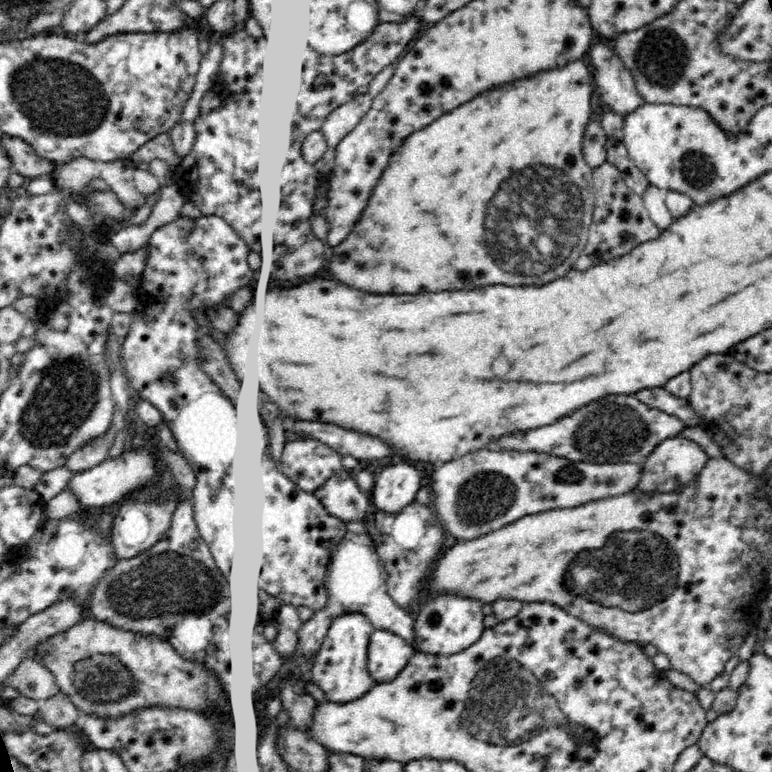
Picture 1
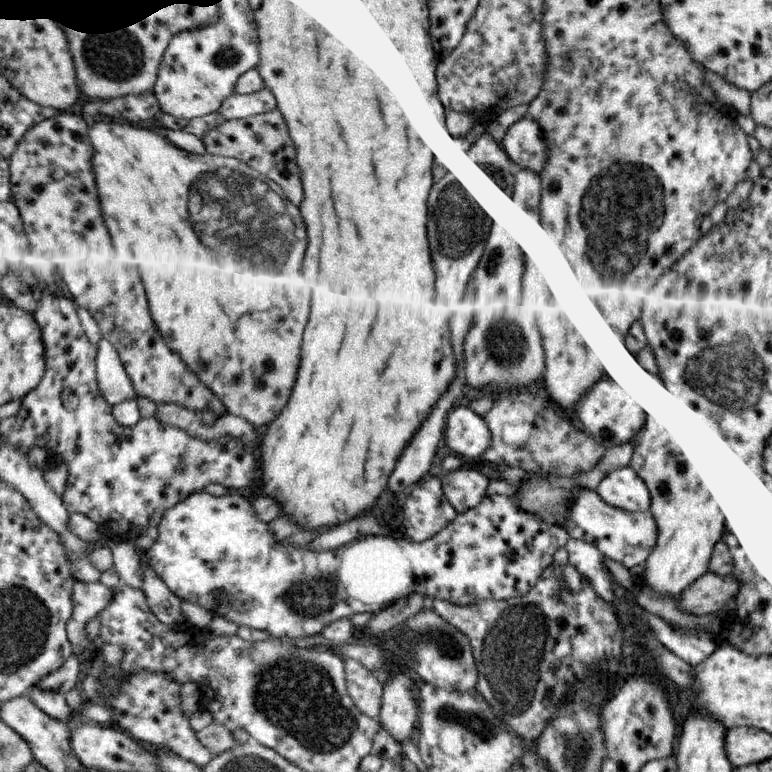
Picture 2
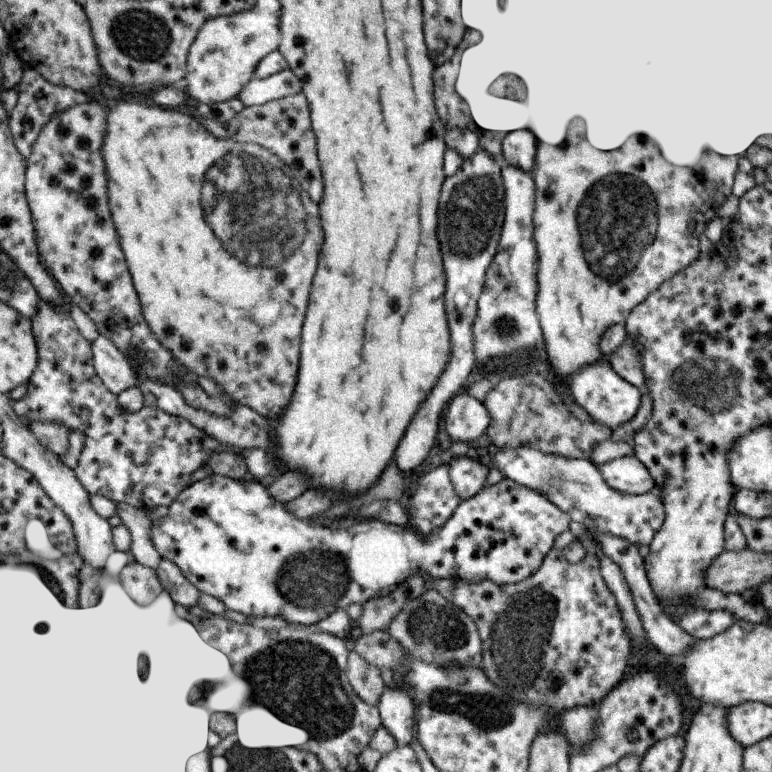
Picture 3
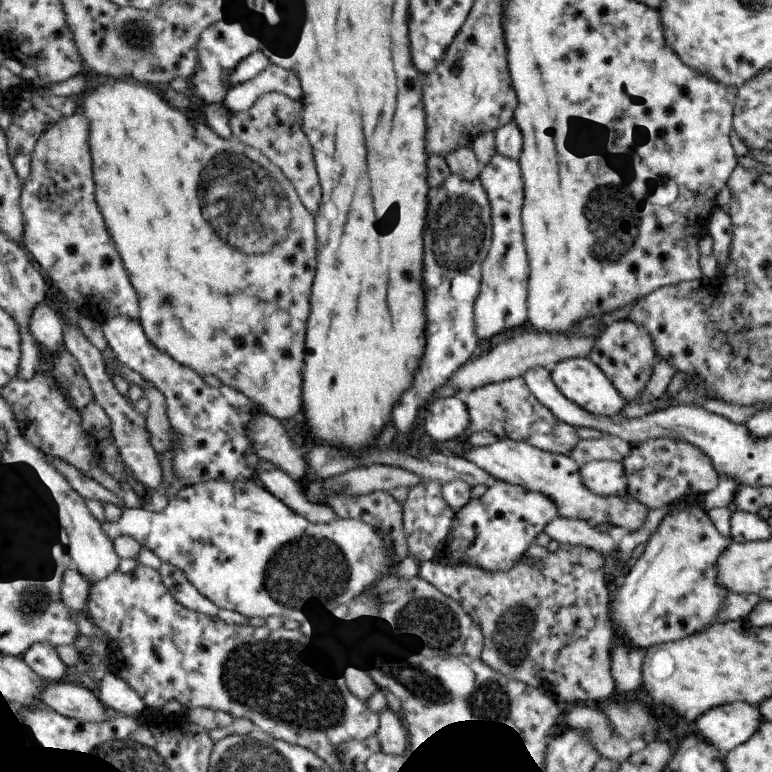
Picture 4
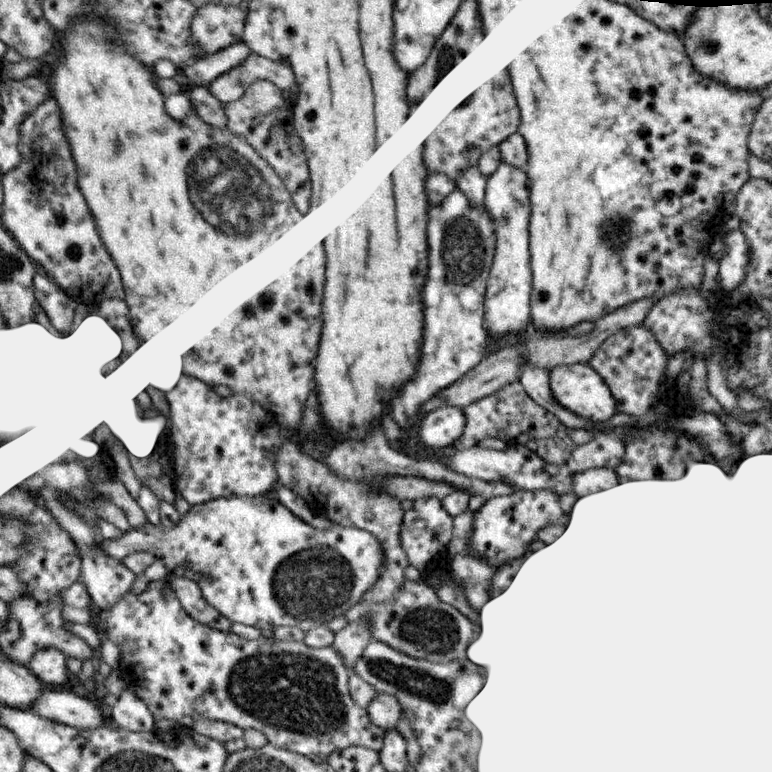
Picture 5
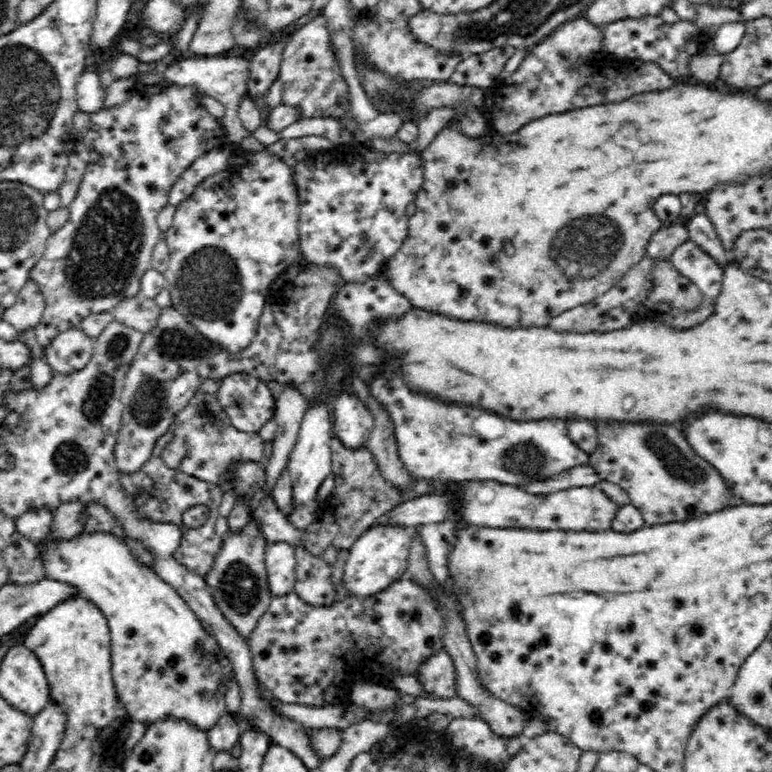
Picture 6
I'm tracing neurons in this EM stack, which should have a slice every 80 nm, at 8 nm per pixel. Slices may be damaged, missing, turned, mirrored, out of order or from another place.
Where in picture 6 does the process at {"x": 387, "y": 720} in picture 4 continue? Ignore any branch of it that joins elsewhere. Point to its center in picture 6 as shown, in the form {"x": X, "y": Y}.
{"x": 10, "y": 355}

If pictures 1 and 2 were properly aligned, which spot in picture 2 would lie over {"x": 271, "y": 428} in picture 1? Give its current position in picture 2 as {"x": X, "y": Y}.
{"x": 385, "y": 532}

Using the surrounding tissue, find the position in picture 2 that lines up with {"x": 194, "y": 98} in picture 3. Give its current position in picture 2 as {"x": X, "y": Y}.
{"x": 167, "y": 114}

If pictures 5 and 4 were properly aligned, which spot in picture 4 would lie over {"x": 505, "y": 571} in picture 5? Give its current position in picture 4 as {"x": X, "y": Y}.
{"x": 499, "y": 564}

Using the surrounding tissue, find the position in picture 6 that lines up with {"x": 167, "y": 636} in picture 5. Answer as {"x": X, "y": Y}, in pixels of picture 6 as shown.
{"x": 169, "y": 137}

